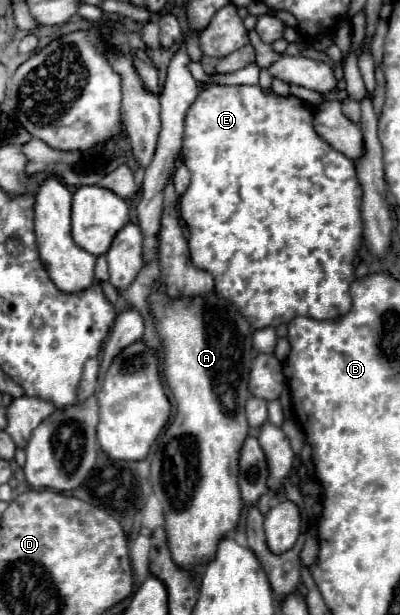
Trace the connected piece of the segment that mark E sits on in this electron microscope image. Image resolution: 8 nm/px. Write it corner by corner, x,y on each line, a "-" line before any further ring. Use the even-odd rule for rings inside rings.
205,84
193,106
189,106
181,150
185,156
183,162
191,172
189,188
181,196
181,218
189,228
189,250
191,250
193,266
197,266
199,270
209,270
209,274
215,280
217,296
233,302
239,314
247,318
253,330
261,330
267,326
277,328
279,324
289,324
289,318
295,318
297,314
313,320
333,320
349,312
351,306
349,286
355,280
353,260
363,242
363,218
361,218
363,188
357,180
355,162
345,158
341,152
335,152
323,138
317,138
317,132
313,130
313,112
305,106
301,98
277,96
273,90
265,92
259,84
255,86

